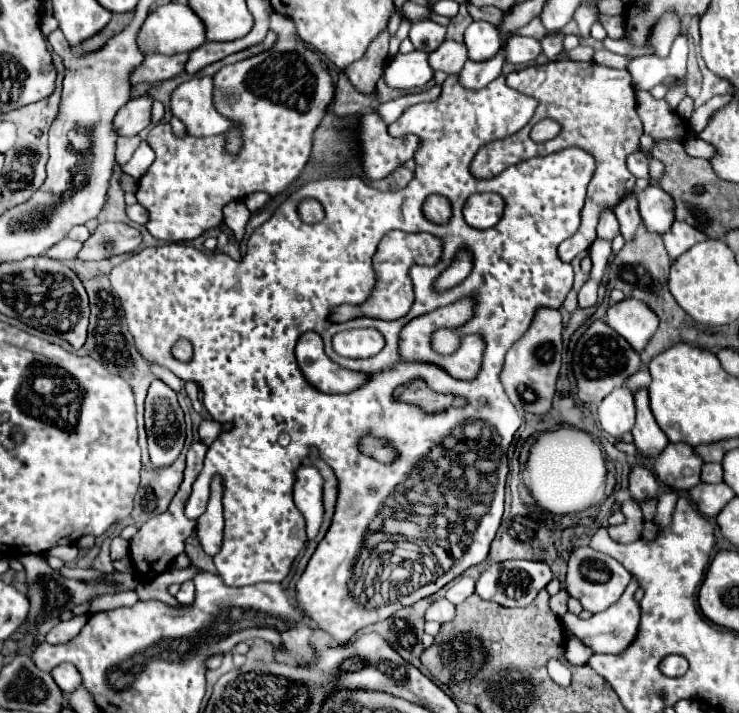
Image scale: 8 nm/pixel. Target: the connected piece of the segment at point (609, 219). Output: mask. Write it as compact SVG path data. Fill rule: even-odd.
M612 209L602 211L600 221L598 221L598 239L614 239L618 235L618 223L616 223L616 215Z

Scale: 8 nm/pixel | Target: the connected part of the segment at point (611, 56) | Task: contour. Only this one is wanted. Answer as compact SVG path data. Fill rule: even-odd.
M596 51L594 53L594 61L596 63L602 63L602 65L608 65L608 67L614 67L614 69L626 69L628 67L628 59L622 57L622 55L616 55L612 51Z

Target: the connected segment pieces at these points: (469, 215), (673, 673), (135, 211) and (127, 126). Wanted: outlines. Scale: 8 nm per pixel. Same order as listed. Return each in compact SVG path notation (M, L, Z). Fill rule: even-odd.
M480 193L468 197L464 205L464 219L476 229L494 227L504 213L504 199L496 193Z
M670 655L660 663L660 671L668 677L682 677L688 671L688 661L680 655Z
M126 205L126 215L134 221L144 225L148 221L148 211L142 205Z
M142 95L136 99L130 99L116 115L114 127L120 135L138 135L142 129L150 125L152 115L152 97Z

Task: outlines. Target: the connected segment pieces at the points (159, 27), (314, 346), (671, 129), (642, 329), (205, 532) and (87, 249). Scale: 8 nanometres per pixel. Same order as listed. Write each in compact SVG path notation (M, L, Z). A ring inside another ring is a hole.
M168 3L158 7L154 13L150 13L140 27L138 33L138 47L144 55L150 53L162 53L162 55L174 55L174 53L184 53L184 51L194 51L206 41L206 27L202 19L184 3Z
M302 333L294 353L302 375L322 393L348 393L366 381L362 373L348 371L328 359L318 333Z
M638 91L636 101L646 133L650 133L654 139L684 139L686 125L674 111L668 109L666 101L658 101L646 91Z
M624 299L620 303L610 305L606 323L636 349L642 351L646 343L652 339L658 329L656 313L638 299Z
M220 475L214 476L210 489L212 493L210 493L206 513L197 519L196 533L204 553L214 557L221 549L225 525L222 505L224 481Z
M102 223L84 243L78 259L82 261L100 261L110 259L120 253L136 251L142 241L138 229L124 223Z

